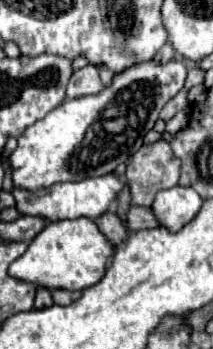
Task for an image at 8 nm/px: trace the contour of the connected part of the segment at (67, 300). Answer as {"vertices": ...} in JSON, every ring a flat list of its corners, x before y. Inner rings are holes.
{"vertices":[[56,289,52,291,52,299,56,305,70,305,72,301,76,301,80,297,80,291,64,291,64,289]]}

